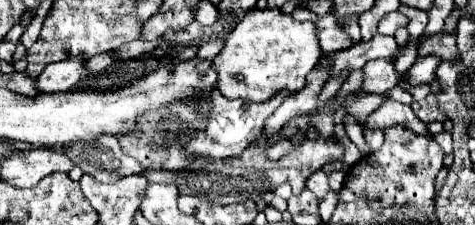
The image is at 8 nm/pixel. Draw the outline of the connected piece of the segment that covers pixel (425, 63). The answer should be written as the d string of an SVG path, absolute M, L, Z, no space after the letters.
M429 55L429 57L417 57L417 61L411 65L409 69L409 83L417 85L417 83L429 83L435 77L439 65L439 57Z

